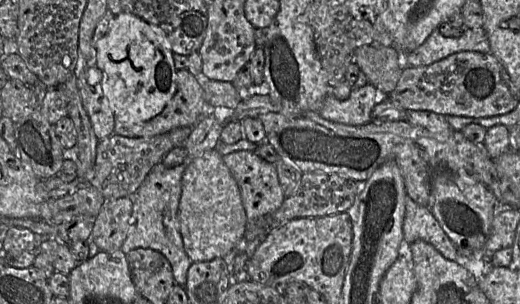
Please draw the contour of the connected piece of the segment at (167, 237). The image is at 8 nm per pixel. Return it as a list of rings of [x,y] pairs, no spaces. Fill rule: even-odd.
[[[188,157],[182,164],[172,168],[166,168],[158,163],[146,176],[133,194],[129,231],[120,248],[126,255],[135,248],[150,248],[160,252],[171,265],[174,284],[181,287],[185,287],[188,269],[193,263],[184,250],[178,220],[182,176],[191,159]]]

